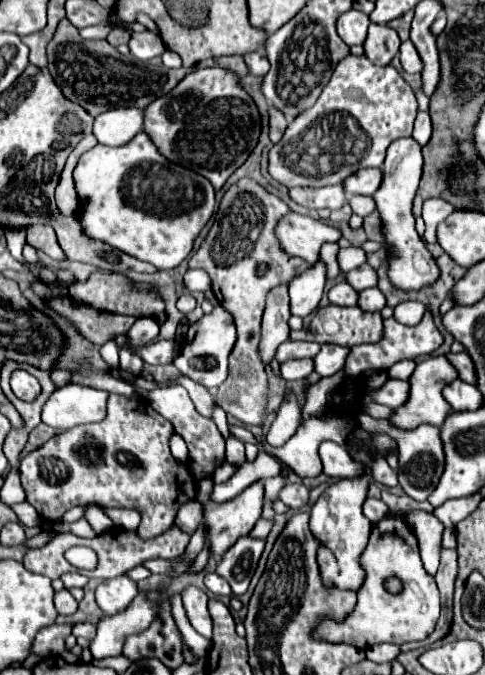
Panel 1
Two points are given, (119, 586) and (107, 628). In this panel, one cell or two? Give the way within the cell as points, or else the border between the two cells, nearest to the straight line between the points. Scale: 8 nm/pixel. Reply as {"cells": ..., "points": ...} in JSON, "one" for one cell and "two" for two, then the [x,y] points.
{"cells":"two","points":[[103,616],[112,616],[125,611],[130,606],[130,603],[139,595],[139,592]]}

